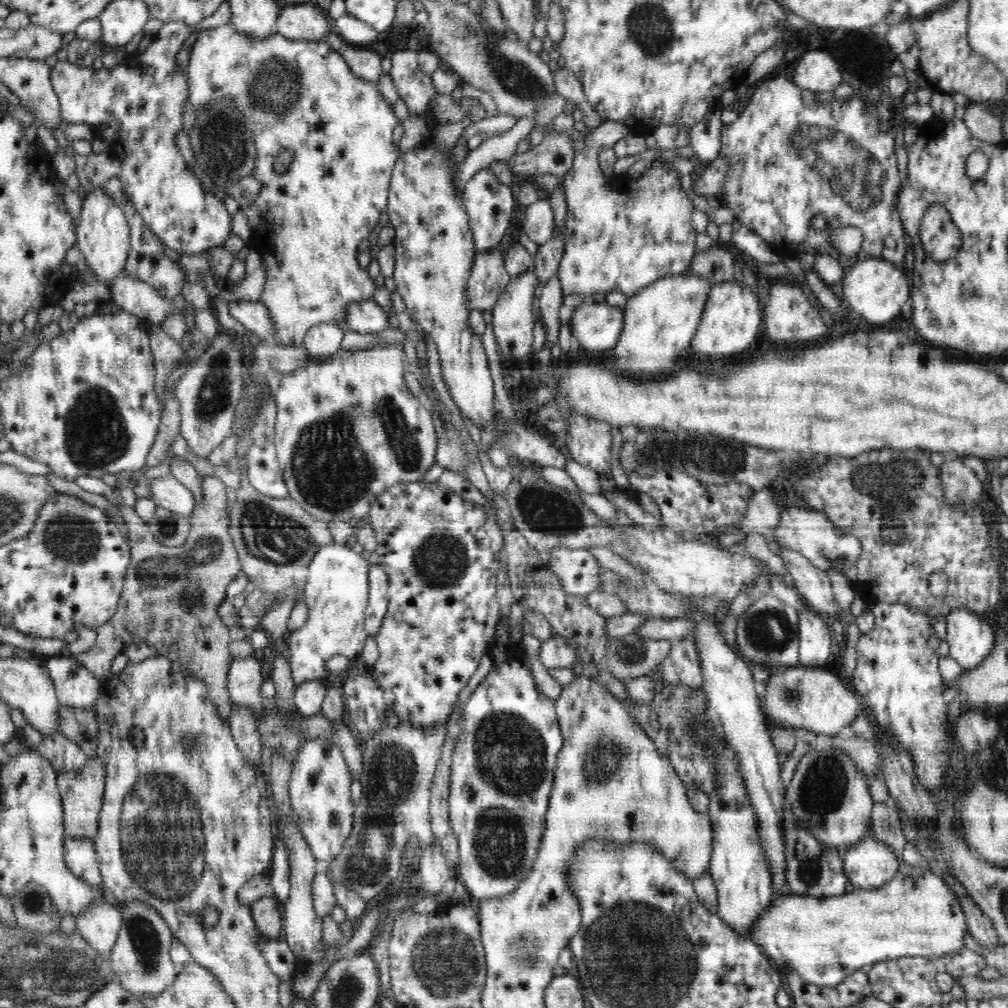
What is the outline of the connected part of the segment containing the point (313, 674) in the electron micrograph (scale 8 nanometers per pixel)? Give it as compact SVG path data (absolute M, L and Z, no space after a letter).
M332 541L319 548L307 566L305 577L307 579L304 594L304 602L308 606L310 614L305 626L291 632L288 640L290 650L289 666L291 676L296 686L322 679L328 673L326 662L336 656L346 656L354 662L362 654L364 642L368 635L365 629L365 611L368 605L370 580L368 577L369 563L360 553L352 551L351 543Z

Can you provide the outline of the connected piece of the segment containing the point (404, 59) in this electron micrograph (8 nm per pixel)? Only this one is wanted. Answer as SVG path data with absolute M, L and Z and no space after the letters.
M409 49L396 51L389 73L398 95L408 106L409 114L426 116L437 91L431 75L420 70L418 53Z

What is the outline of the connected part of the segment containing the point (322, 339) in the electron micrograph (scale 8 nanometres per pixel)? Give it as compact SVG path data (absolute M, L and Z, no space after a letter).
M337 323L315 324L308 329L302 342L309 357L313 359L324 359L330 353L336 355L341 349L345 330Z

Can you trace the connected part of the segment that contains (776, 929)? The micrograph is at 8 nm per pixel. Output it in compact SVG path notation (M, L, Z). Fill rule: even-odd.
M902 861L899 866L896 874L880 888L854 888L826 898L794 893L775 896L769 907L755 920L749 938L763 949L772 964L788 966L808 983L823 987L840 984L851 972L866 964L916 955L936 960L965 947L964 935L969 933L965 913L945 880L923 864L910 866Z

